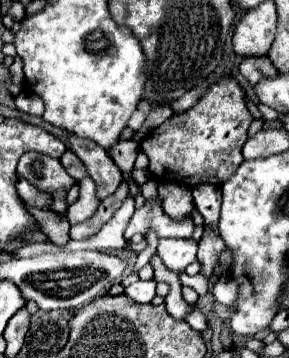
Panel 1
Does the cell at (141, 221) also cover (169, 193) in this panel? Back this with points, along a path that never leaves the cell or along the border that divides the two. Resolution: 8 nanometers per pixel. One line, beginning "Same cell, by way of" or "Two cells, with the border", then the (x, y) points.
Two cells, with the border (158, 198), (161, 202), (161, 211), (164, 211), (164, 214), (168, 215), (169, 219), (172, 219), (174, 222), (181, 223), (185, 219), (191, 218)

